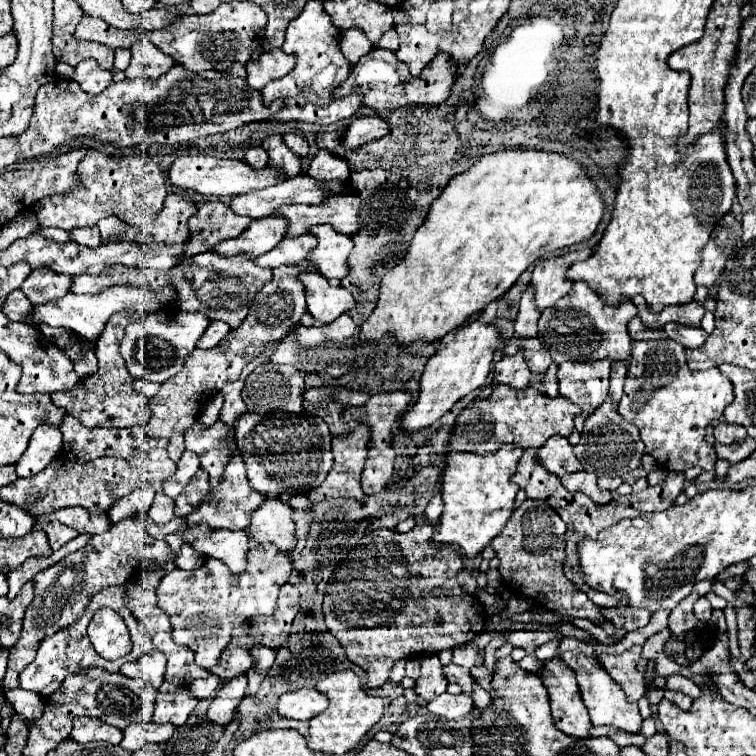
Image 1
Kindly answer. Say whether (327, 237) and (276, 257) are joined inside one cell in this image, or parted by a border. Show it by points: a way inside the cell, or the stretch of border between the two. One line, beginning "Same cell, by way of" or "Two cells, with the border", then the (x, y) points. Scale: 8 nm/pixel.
Two cells, with the border (305, 260), (306, 255), (317, 245), (316, 237), (308, 234)

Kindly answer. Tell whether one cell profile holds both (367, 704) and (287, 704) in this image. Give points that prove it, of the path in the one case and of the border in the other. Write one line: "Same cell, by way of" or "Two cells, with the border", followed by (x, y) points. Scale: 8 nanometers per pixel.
Two cells, with the border (309, 722), (309, 720), (316, 717), (316, 715), (320, 715), (320, 713), (323, 713), (328, 706), (328, 698), (323, 693), (320, 693), (314, 687)

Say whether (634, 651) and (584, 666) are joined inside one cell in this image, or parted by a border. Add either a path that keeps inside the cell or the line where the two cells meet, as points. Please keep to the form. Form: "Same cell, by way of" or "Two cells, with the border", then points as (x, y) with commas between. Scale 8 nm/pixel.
Two cells, with the border (596, 657), (597, 660), (602, 662), (604, 669), (612, 676), (612, 679), (615, 679), (616, 683), (622, 687), (626, 697), (631, 702), (637, 702)

